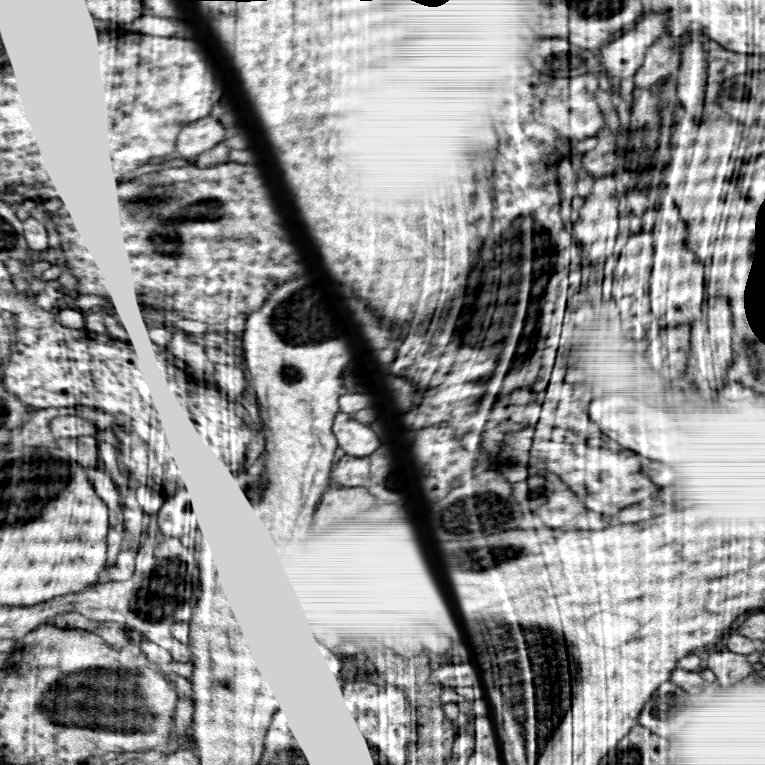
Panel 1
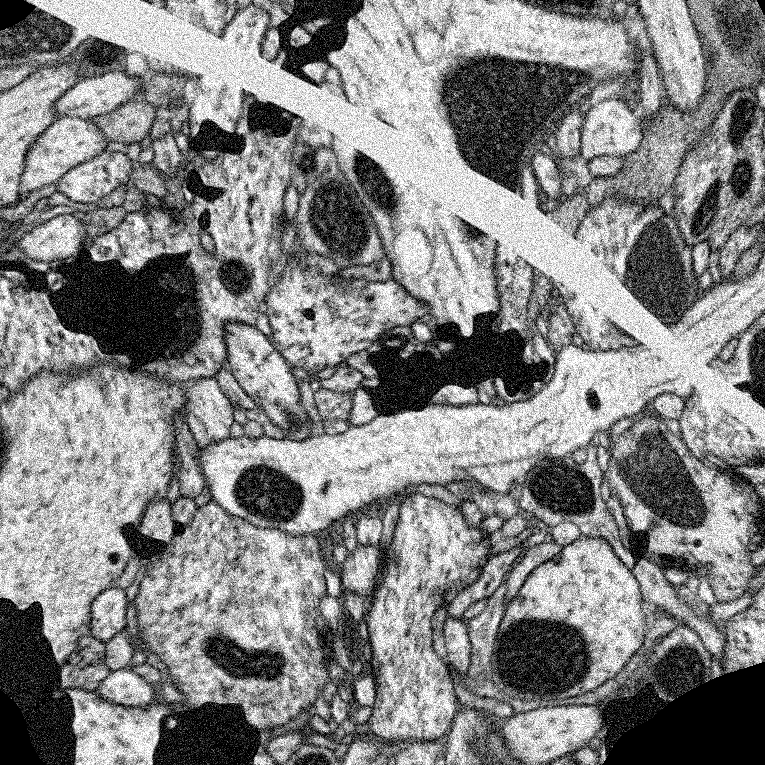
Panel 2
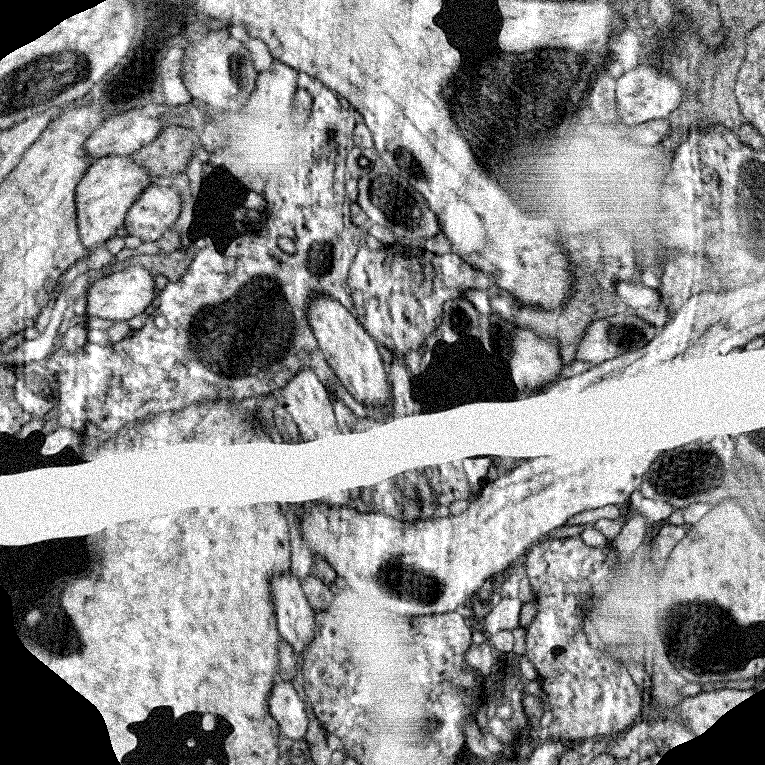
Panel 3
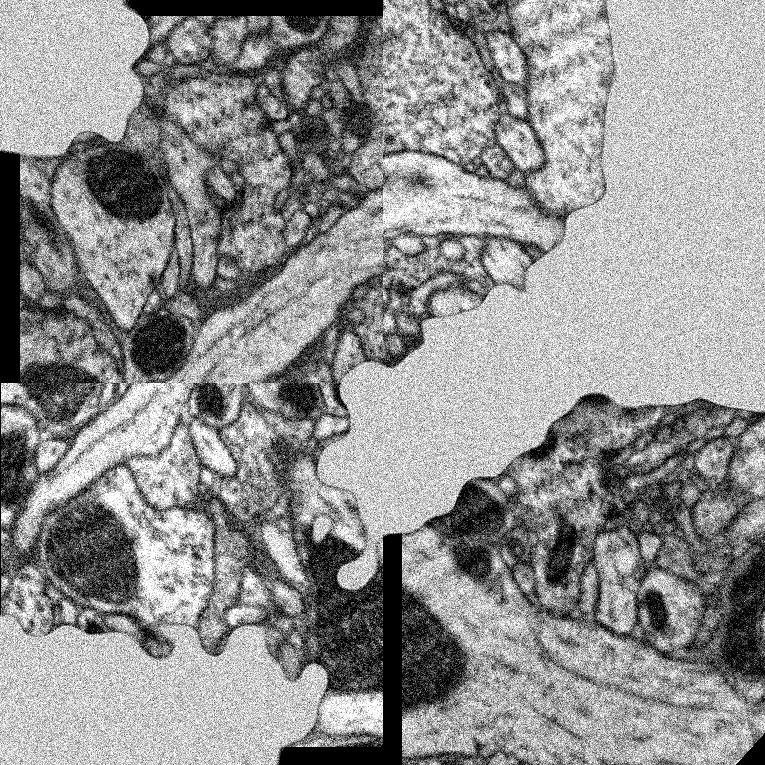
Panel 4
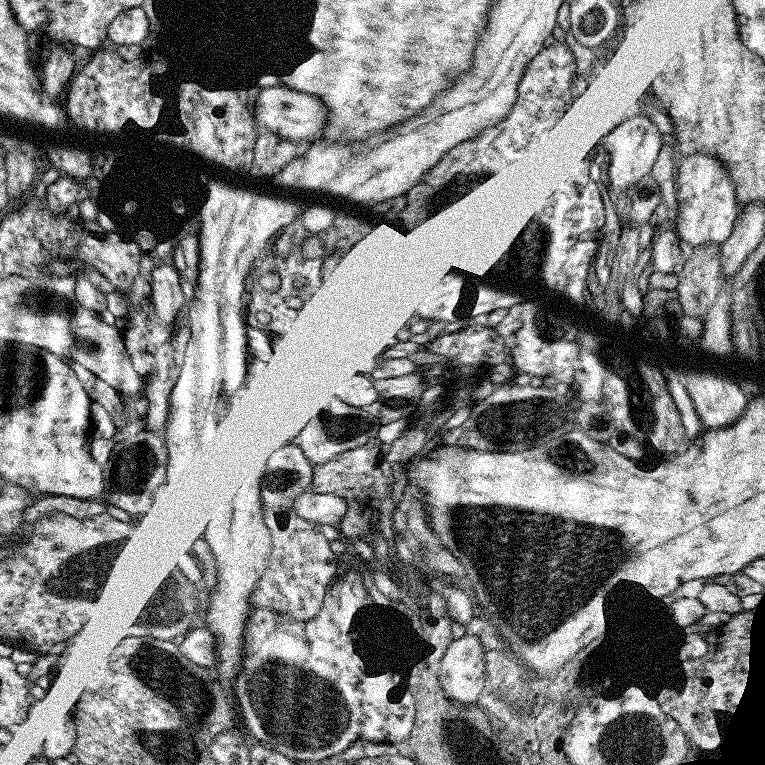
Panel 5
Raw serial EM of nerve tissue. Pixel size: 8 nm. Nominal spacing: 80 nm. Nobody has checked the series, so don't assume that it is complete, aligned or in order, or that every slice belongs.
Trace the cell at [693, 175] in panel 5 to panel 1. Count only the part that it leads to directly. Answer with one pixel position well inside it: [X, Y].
[675, 293]

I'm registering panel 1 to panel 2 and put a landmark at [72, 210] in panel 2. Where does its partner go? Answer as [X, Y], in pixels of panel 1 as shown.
[615, 244]

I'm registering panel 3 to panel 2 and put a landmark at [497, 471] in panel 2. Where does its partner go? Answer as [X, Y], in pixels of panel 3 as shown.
[604, 483]

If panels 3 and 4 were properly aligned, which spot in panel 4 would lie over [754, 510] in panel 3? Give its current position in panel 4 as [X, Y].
[104, 321]

